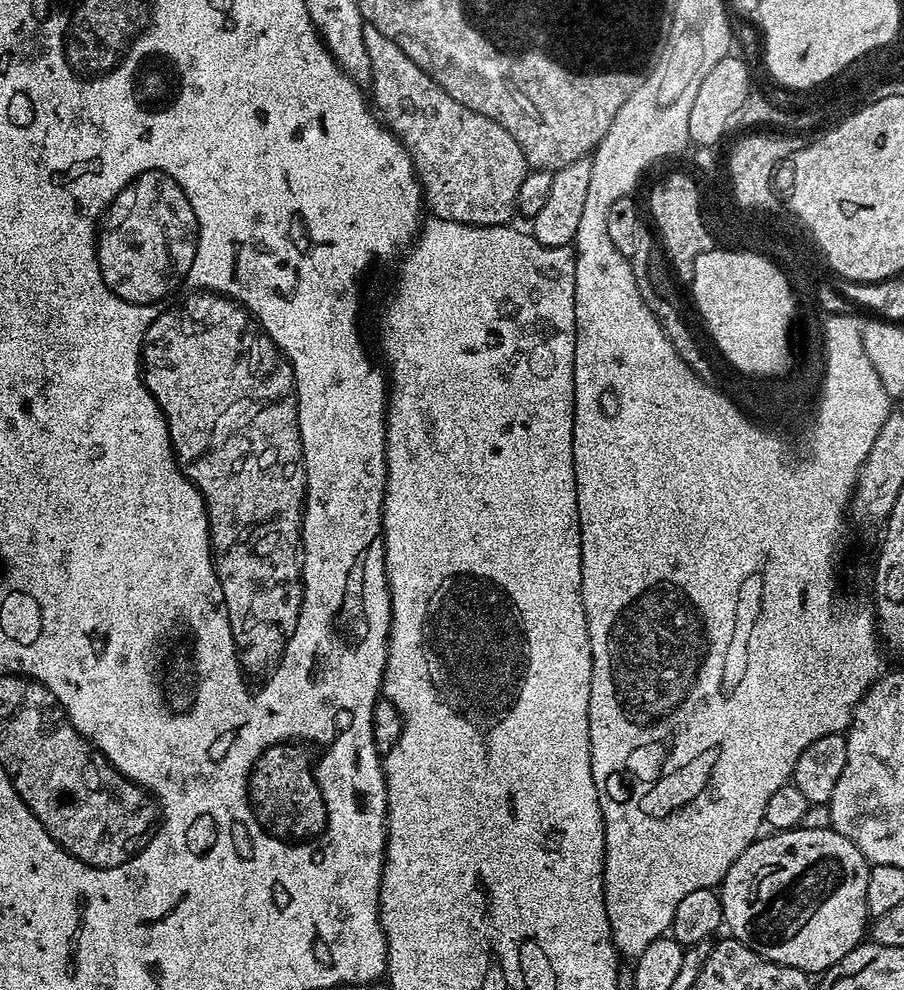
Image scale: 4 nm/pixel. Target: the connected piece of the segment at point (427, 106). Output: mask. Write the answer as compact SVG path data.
M365 24L364 37L366 38L366 54L370 54L370 70L372 71L371 99L378 109L379 115L388 127L392 129L392 133L404 143L405 150L410 154L412 164L416 168L416 175L420 178L420 186L426 201L427 211L429 213L432 212L431 215L438 220L462 222L463 224L473 224L474 226L494 226L495 224L509 223L513 219L511 216L515 217L517 215L522 182L528 177L530 171L530 165L528 159L524 157L522 146L501 124L486 118L482 114L478 114L474 110L470 110L466 106L462 106L462 102L450 98L450 94L446 94L446 90L442 90L442 86L438 86L438 82L434 82L434 78L430 74L426 74L426 70L422 70L422 66L418 66L418 62L414 62L414 58L406 55L402 50L402 46L398 46L390 38L386 38L386 34L382 34L382 30L374 30L372 24Z

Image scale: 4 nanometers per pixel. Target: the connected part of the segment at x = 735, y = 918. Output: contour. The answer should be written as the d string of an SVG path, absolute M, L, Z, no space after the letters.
M833 827L786 828L773 831L768 835L772 836L764 834L753 840L752 845L734 862L734 866L730 866L730 870L724 875L723 884L719 885L718 895L720 905L724 911L724 924L726 928L732 931L729 932L731 939L741 940L750 950L758 953L762 959L782 966L797 968L809 974L823 974L827 968L834 966L842 958L846 958L846 954L850 954L850 950L857 948L865 939L866 929L870 924L868 907L866 906L866 882L868 881L869 862L862 854L862 850L858 850L858 846L854 846L854 842L850 842L850 838L838 834Z

